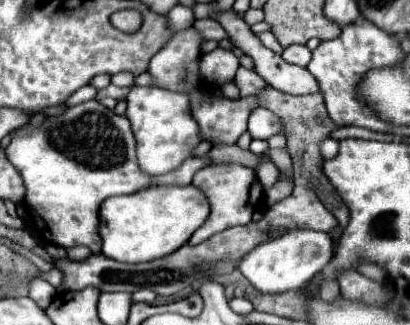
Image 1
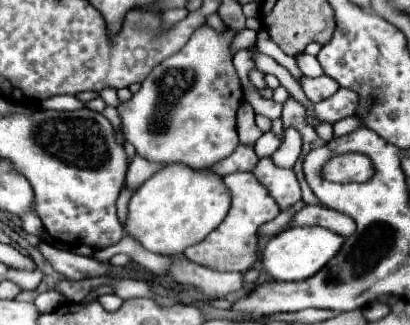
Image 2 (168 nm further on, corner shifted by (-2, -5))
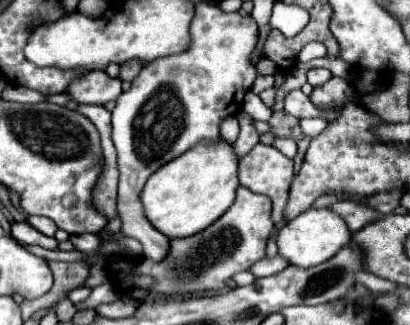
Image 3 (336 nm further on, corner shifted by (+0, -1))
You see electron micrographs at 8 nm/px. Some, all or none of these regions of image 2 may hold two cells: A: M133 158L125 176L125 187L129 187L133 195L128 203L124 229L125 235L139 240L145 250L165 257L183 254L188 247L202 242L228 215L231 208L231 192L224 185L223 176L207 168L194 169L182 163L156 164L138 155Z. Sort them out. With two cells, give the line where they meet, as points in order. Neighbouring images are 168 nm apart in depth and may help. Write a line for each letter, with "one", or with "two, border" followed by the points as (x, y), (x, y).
A: two, border (167, 165), (158, 169), (133, 193)

